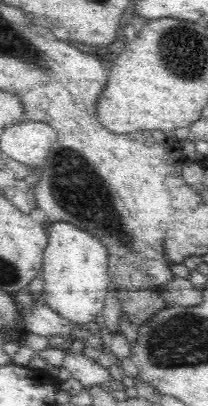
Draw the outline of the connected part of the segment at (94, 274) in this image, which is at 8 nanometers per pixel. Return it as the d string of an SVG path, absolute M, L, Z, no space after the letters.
M47 222L45 229L48 244L43 252L42 301L71 323L95 322L94 318L102 314L104 300L111 283L107 248L97 236L68 222Z

